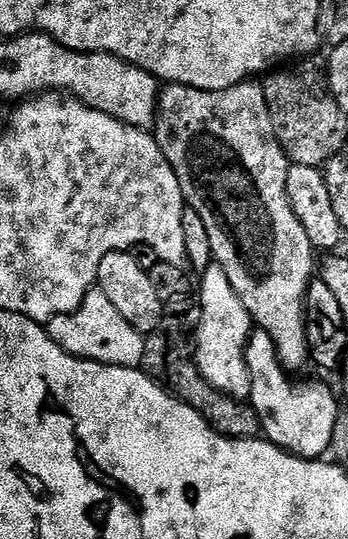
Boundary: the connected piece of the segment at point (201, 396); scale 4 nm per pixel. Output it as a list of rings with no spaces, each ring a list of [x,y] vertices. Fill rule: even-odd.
[[[165,314],[162,324],[163,334],[168,334],[168,383],[171,394],[188,403],[212,427],[213,431],[225,435],[228,439],[255,439],[261,434],[260,418],[252,407],[251,402],[237,401],[228,395],[223,395],[214,385],[210,385],[202,377],[200,370],[190,355],[190,335],[184,332],[183,315]],[[188,355],[188,359],[187,359]],[[172,386],[172,387],[171,387]]]

